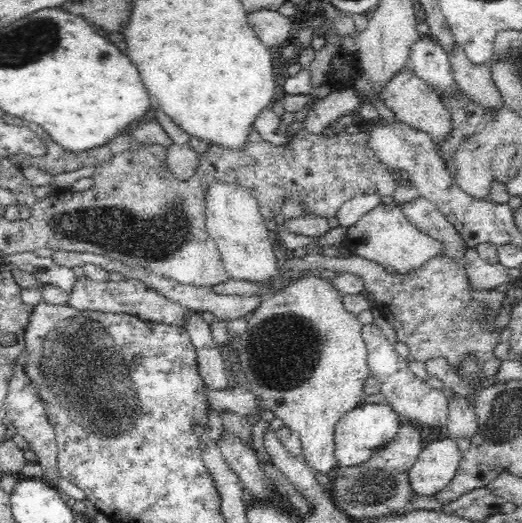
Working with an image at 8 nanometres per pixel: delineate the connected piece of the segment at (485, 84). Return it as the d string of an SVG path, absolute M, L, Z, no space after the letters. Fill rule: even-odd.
M456 43L453 47L452 53L447 52L447 55L454 71L454 80L460 91L489 111L504 107L502 94L498 92L498 88L490 76L490 67L492 67L493 61L475 65L469 61L460 44Z

